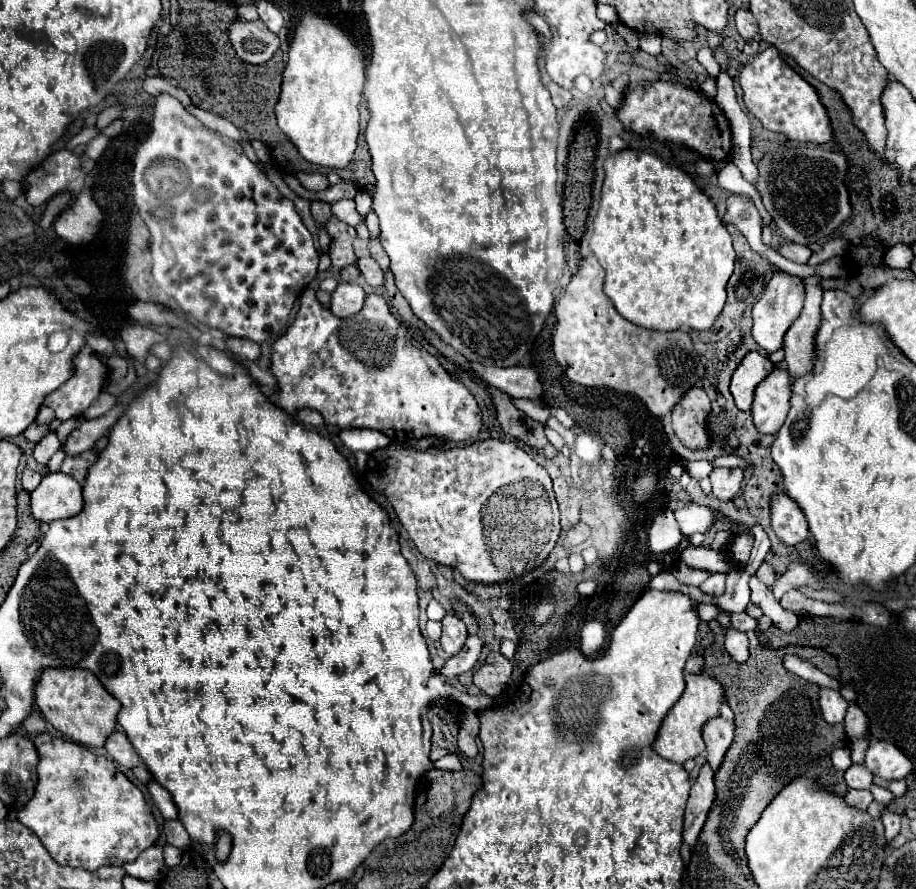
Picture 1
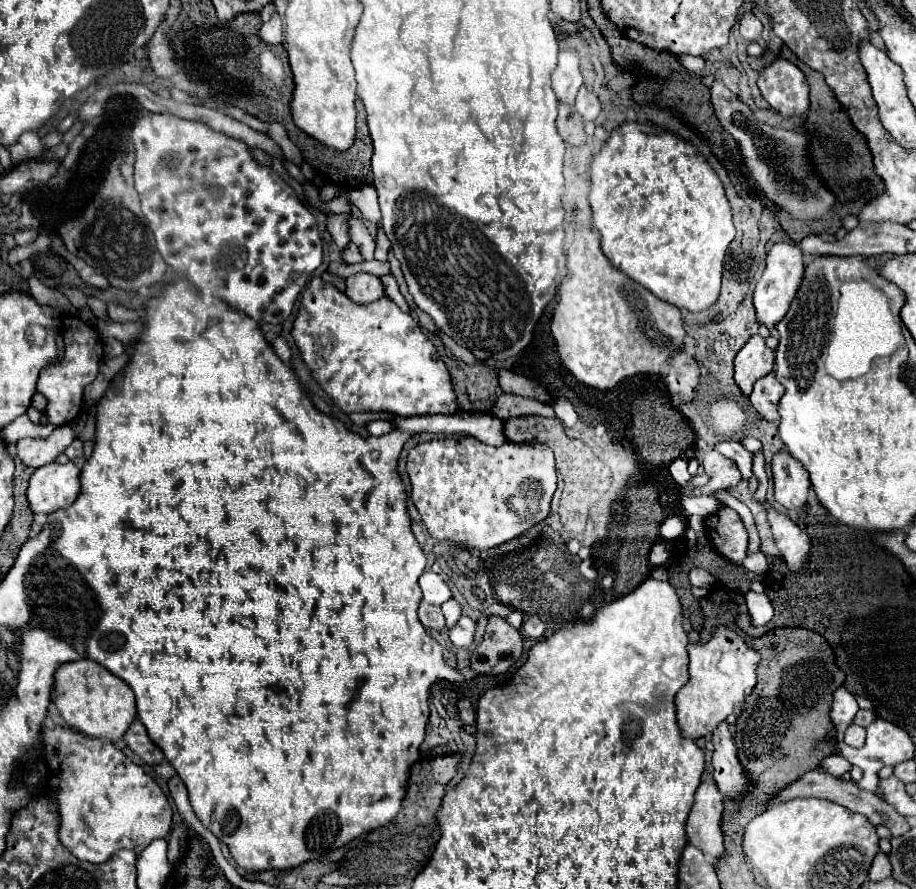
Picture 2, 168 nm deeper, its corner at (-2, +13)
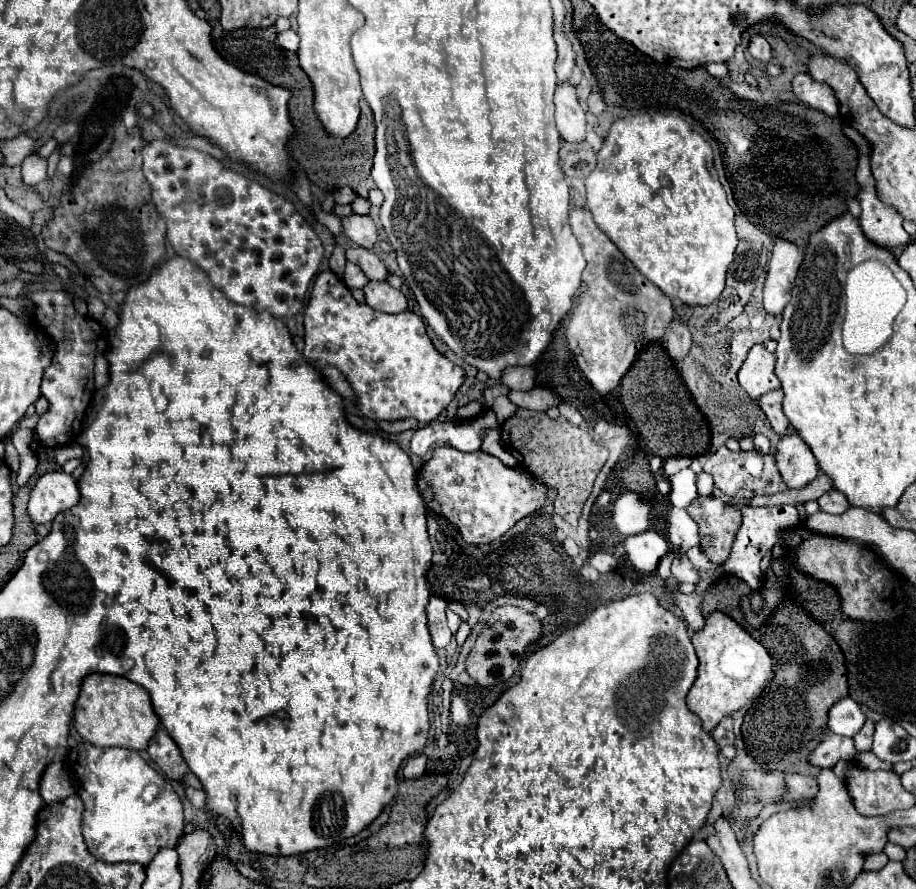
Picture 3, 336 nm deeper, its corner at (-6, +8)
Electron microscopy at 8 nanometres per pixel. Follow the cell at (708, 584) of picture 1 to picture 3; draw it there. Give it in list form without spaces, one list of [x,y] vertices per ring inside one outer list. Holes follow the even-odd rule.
[[[677,556],[677,558],[673,560],[671,572],[673,572],[673,576],[677,578],[677,582],[691,582],[691,584],[697,584],[697,580],[699,580],[697,570],[695,570],[695,566],[687,560],[687,556]]]

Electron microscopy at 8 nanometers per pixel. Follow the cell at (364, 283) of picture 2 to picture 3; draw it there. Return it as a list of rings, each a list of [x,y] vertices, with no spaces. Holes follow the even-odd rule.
[[[369,282],[365,288],[365,300],[373,310],[387,312],[387,314],[399,314],[407,310],[407,298],[401,290],[389,286],[387,282]]]

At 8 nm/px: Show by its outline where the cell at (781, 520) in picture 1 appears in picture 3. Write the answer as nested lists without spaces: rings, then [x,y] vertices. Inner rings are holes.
[[[791,430],[779,440],[775,460],[781,478],[785,478],[785,484],[789,488],[807,486],[819,472],[813,452],[807,448],[803,438],[795,430]]]

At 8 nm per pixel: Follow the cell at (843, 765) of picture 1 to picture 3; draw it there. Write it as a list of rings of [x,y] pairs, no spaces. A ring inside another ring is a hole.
[[[845,696],[837,704],[833,704],[833,708],[829,710],[829,722],[827,722],[827,726],[829,726],[829,730],[833,734],[849,736],[851,738],[851,736],[855,736],[861,730],[861,726],[865,724],[865,720],[867,718],[861,712],[859,704],[853,698]]]

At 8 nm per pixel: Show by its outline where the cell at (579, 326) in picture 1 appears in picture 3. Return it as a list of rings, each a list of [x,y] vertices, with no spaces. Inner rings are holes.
[[[577,206],[571,208],[569,224],[587,260],[581,296],[569,314],[569,352],[595,390],[599,394],[607,394],[619,386],[637,352],[649,340],[663,340],[663,332],[669,326],[669,320],[673,320],[675,310],[671,298],[649,282],[621,254],[609,236],[601,232],[589,210]]]

